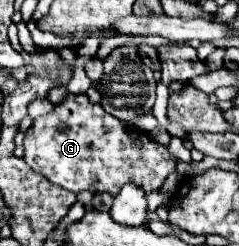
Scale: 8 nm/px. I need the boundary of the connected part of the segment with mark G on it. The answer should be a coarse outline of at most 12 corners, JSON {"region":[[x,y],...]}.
{"region":[[87,94],[25,132],[25,162],[71,192],[159,190],[177,158]]}

